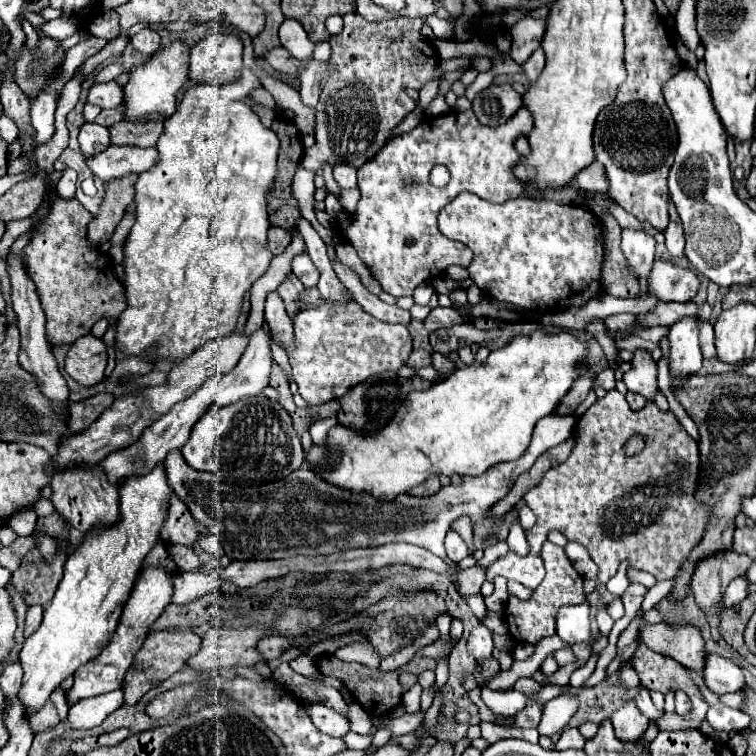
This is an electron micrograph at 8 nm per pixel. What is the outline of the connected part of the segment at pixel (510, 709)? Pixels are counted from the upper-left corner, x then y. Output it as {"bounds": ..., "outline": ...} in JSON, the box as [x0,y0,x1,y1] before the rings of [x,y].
{"bounds":[481,687,529,715],"outline":[[[481,687],[481,699],[483,703],[495,711],[495,713],[501,713],[501,715],[515,715],[523,705],[529,703],[527,695],[521,693],[521,691],[507,691],[507,693],[497,693],[497,691],[491,691],[487,687]]]}

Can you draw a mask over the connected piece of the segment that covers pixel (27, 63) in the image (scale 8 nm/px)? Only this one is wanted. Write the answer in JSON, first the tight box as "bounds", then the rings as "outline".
{"bounds":[15,37,65,97],"outline":[[[41,37],[39,49],[31,55],[25,47],[15,65],[15,77],[19,87],[29,95],[37,97],[37,93],[47,85],[47,79],[53,75],[57,65],[61,63],[65,51],[59,49],[59,43],[49,37]]]}

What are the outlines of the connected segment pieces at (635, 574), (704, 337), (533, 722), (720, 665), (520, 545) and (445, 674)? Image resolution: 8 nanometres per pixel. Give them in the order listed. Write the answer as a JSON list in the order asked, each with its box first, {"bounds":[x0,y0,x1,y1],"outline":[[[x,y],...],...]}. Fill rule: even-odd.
[{"bounds":[627,569,657,585],"outline":[[[629,569],[627,575],[629,575],[629,579],[631,579],[633,583],[643,583],[643,585],[655,585],[655,583],[657,583],[657,579],[655,579],[651,573],[645,573],[645,571]]]},{"bounds":[699,321,715,357],"outline":[[[699,321],[699,341],[701,341],[701,351],[703,357],[715,357],[715,335],[713,335],[713,325],[707,321]]]},{"bounds":[513,703,543,727],"outline":[[[529,703],[525,709],[521,709],[515,717],[513,727],[537,727],[539,719],[541,719],[541,709],[543,703]]]},{"bounds":[705,655,745,693],"outline":[[[707,655],[705,661],[705,683],[715,693],[735,693],[745,687],[743,671],[729,659],[723,659],[721,655]]]},{"bounds":[506,519,527,555],"outline":[[[515,519],[511,523],[511,529],[509,529],[509,537],[506,542],[509,543],[509,549],[519,553],[519,555],[525,555],[527,553],[527,541],[525,541],[525,533],[523,533],[523,527],[519,519]]]},{"bounds":[435,655,449,689],"outline":[[[445,655],[443,659],[437,659],[437,669],[435,669],[435,673],[437,673],[435,689],[441,689],[441,687],[447,683],[447,679],[449,679],[449,655]]]}]

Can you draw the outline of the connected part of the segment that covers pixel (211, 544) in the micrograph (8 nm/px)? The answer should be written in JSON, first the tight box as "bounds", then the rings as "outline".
{"bounds":[197,535,221,555],"outline":[[[203,535],[203,537],[199,537],[197,545],[199,545],[201,549],[205,549],[209,555],[217,555],[217,553],[219,553],[219,549],[221,549],[221,545],[219,545],[217,537],[213,537],[213,535]]]}

